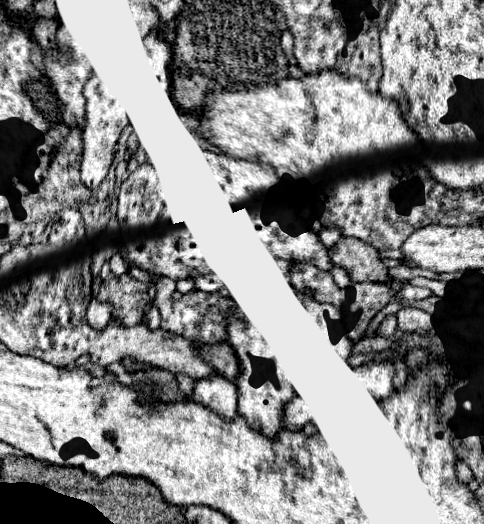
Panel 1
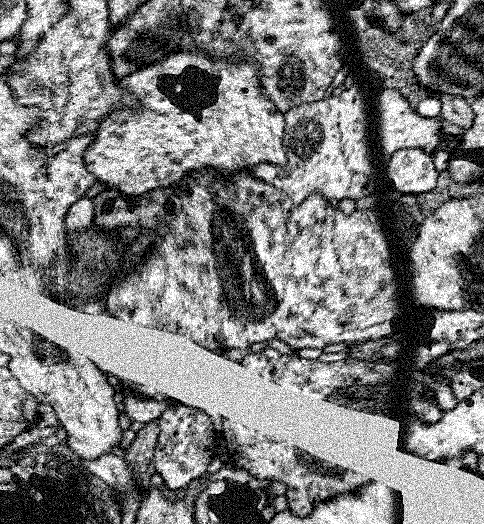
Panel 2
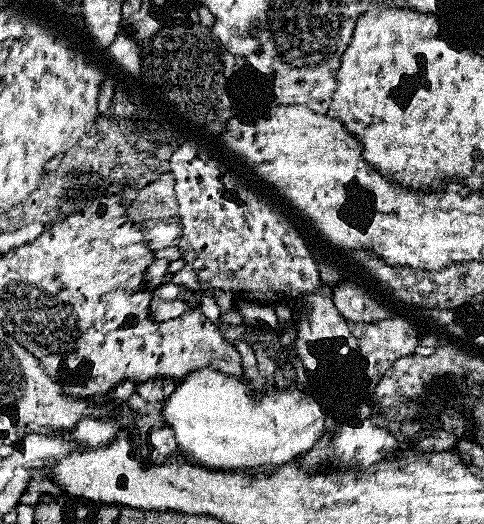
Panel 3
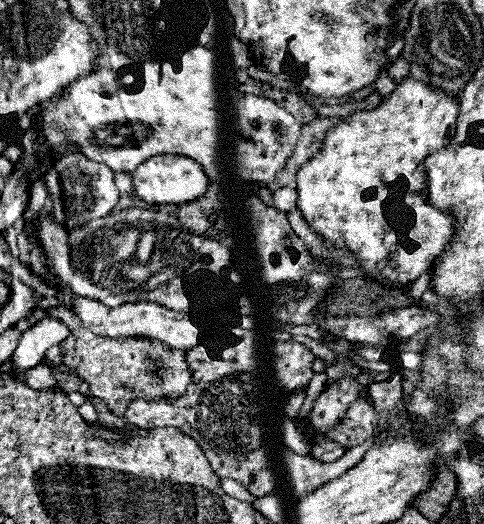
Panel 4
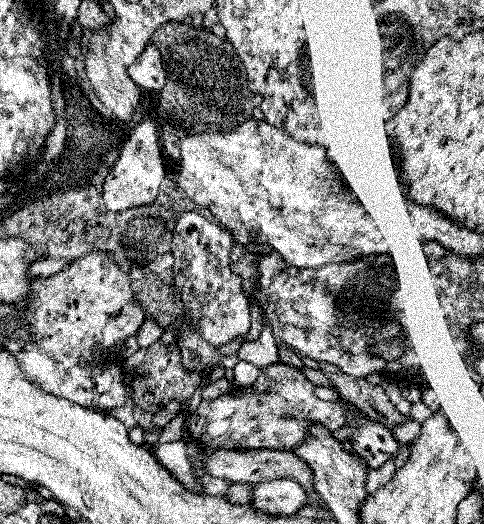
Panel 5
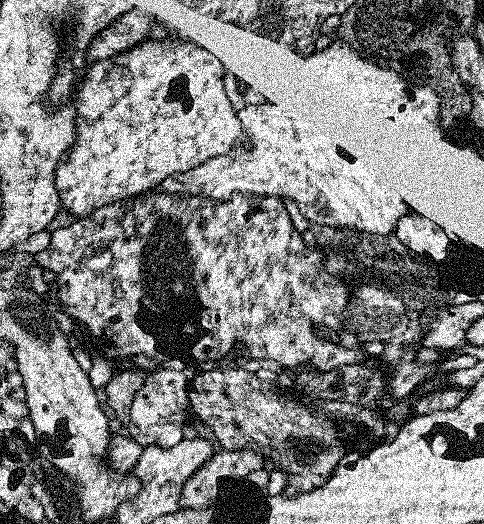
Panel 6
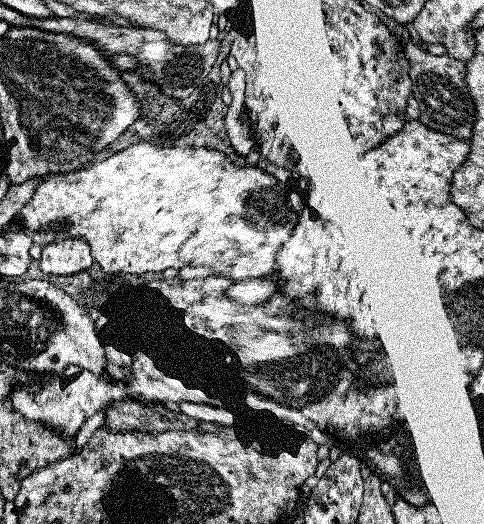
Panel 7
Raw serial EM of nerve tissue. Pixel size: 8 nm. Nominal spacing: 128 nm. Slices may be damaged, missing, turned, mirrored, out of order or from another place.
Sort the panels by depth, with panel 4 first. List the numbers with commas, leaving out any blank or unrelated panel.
4, 7, 2, 6, 5, 1, 3

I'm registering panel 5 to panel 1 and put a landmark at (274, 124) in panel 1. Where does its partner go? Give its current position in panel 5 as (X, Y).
(240, 166)

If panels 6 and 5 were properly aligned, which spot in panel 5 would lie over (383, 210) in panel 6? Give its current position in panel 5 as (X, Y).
(175, 181)

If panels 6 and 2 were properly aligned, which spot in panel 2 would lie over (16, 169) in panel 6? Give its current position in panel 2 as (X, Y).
(31, 149)

